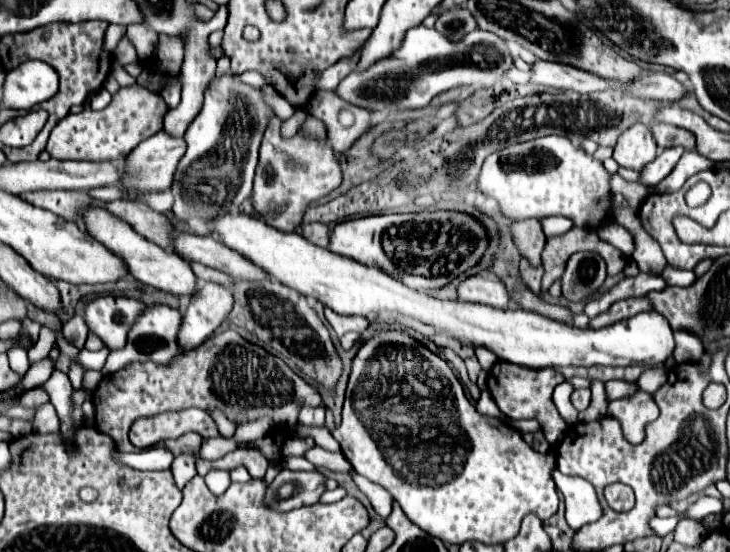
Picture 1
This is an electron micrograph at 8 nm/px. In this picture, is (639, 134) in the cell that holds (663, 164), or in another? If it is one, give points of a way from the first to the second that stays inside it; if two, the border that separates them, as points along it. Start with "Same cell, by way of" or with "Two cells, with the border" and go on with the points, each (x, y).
Two cells, with the border (640, 172), (642, 169), (644, 169), (646, 165), (649, 165), (658, 156), (659, 150)

